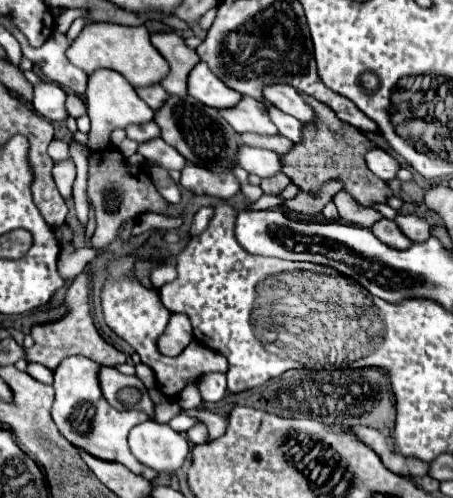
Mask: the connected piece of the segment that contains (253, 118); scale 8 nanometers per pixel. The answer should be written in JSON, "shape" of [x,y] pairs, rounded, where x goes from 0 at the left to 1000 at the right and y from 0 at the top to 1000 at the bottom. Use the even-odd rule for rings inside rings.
{"shape":[[[534,197],[525,213],[508,221],[481,221],[490,237],[517,257],[517,265],[570,265],[570,269],[614,269],[605,249],[587,229],[587,213],[561,197]]]}

